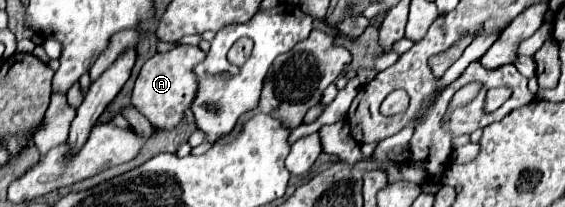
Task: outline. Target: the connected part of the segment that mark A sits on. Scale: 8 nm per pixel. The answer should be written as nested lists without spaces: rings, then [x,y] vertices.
[[[174,47],[166,53],[156,53],[152,59],[148,59],[136,79],[136,87],[132,93],[132,105],[158,129],[172,129],[176,127],[184,113],[190,109],[190,103],[194,99],[198,81],[192,73],[194,65],[204,59],[204,53],[198,47]]]

